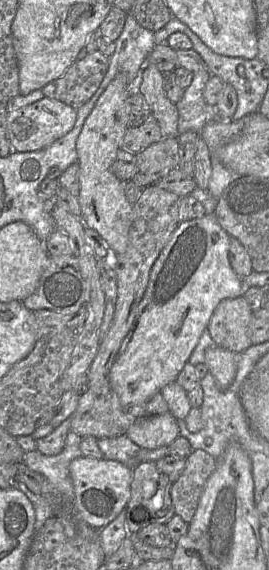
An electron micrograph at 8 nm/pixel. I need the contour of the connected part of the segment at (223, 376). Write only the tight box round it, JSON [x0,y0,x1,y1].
[205,345,239,390]

